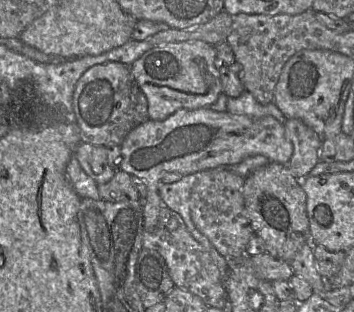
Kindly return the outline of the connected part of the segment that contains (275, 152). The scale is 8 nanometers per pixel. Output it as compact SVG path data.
M201 108L178 110L162 121L147 120L129 132L121 144L121 152L120 169L139 177L147 186L147 196L143 201L144 229L153 231L164 206L159 185L165 173L189 175L238 164L252 155L264 155L272 162L287 165L293 154L293 145L284 125L272 116L249 117Z

